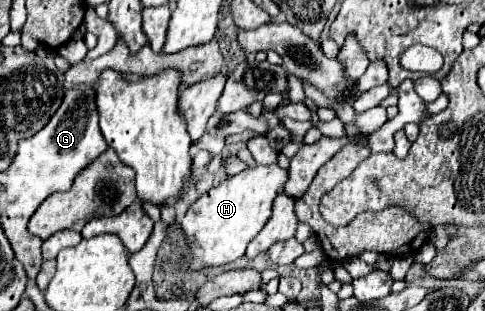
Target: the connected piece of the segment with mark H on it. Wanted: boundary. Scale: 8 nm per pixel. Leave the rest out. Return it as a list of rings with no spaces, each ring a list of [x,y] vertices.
[[[278,164],[254,166],[226,178],[220,186],[200,196],[188,208],[186,216],[180,222],[180,228],[186,236],[186,246],[190,250],[190,262],[184,264],[184,268],[196,272],[202,268],[224,266],[238,260],[246,252],[250,240],[254,240],[254,236],[270,218],[272,202],[284,188],[286,180],[288,172],[282,170]]]

